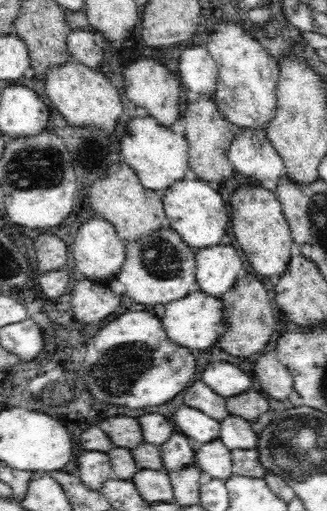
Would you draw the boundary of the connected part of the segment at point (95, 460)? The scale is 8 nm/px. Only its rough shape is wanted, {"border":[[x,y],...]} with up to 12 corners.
{"border":[[83,450],[79,479],[91,489],[114,478],[106,452]]}

